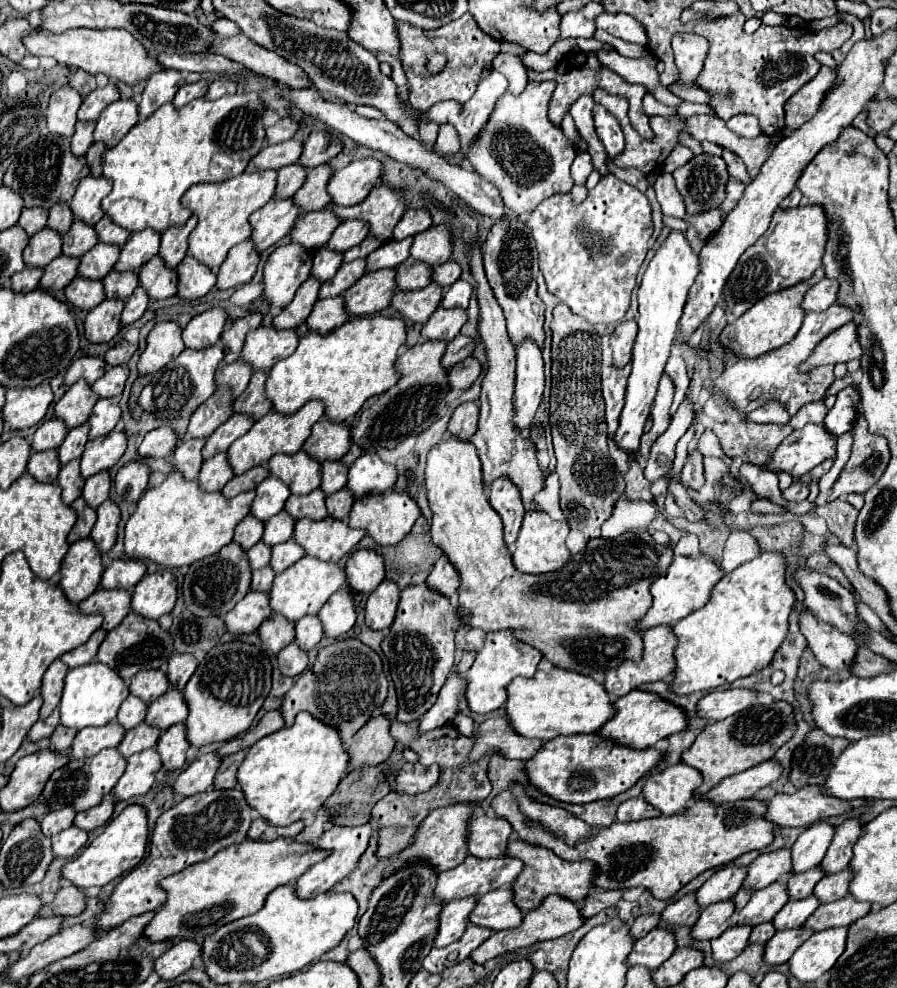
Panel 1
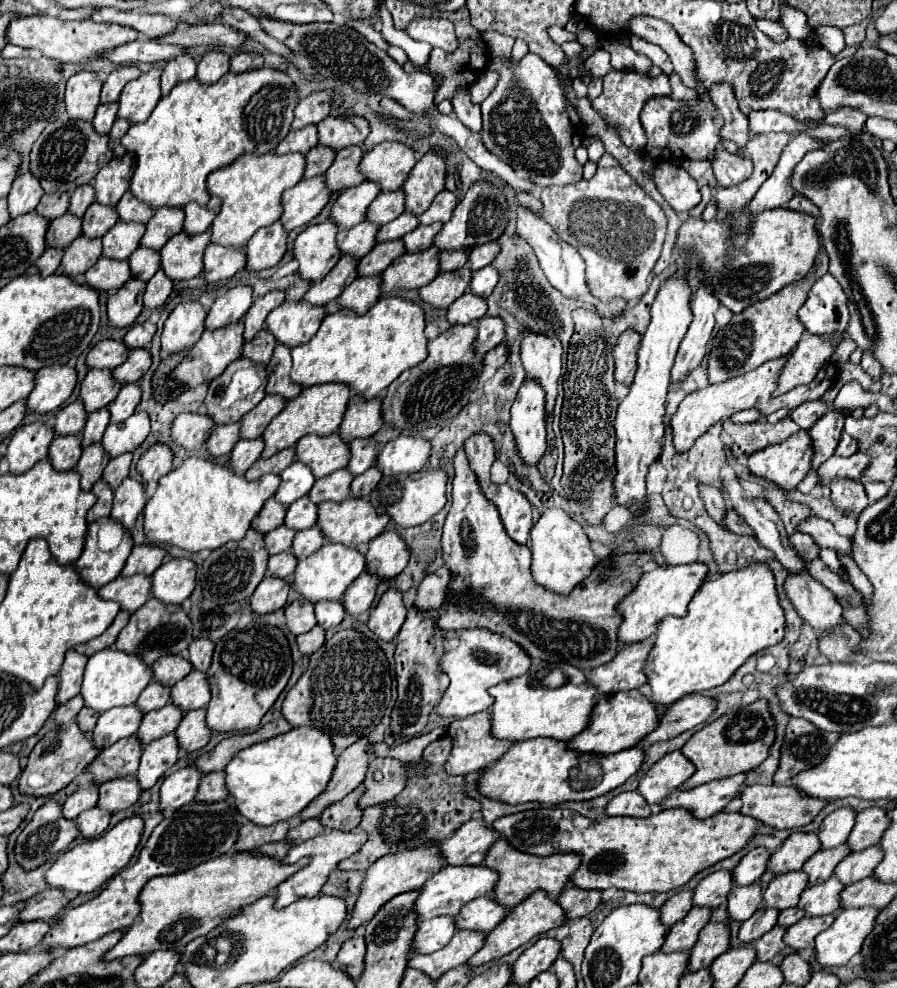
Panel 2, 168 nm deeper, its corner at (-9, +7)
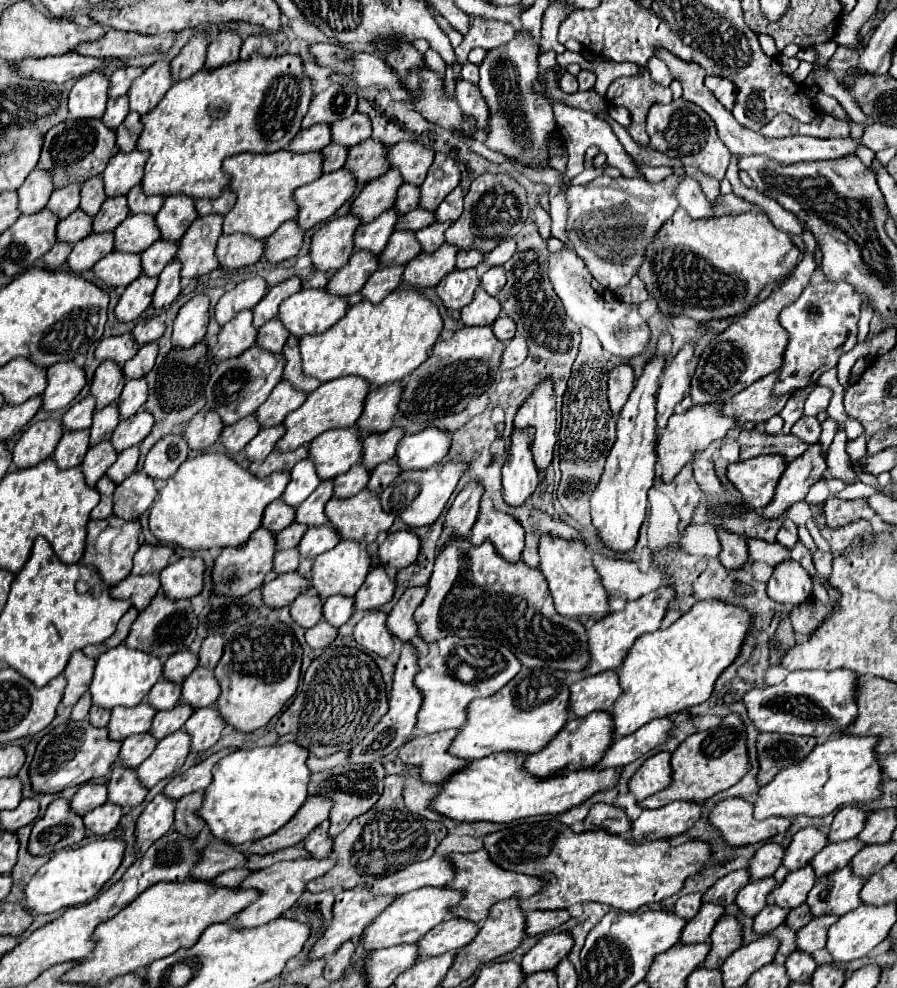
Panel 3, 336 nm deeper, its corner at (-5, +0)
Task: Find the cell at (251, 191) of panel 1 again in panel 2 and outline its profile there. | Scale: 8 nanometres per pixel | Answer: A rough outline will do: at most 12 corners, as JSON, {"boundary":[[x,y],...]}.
{"boundary":[[242,155],[208,177],[212,243],[246,247],[280,219],[304,155]]}

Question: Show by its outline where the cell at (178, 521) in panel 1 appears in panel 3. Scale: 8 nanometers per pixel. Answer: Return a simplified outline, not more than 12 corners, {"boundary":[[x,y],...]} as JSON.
{"boundary":[[224,454],[186,460],[150,532],[186,550],[236,548],[290,474],[258,480]]}

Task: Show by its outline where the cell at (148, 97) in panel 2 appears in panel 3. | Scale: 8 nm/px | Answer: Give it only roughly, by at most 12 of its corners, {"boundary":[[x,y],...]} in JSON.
{"boundary":[[156,62],[130,90],[130,110],[140,116],[158,106],[172,86],[168,62]]}

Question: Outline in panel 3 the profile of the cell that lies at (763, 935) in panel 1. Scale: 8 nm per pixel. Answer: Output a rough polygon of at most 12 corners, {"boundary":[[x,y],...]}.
{"boundary":[[806,904],[788,912],[786,924],[792,930],[806,926],[812,920]]}

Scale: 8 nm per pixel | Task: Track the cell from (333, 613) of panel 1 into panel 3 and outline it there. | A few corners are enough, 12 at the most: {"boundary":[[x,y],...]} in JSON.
{"boundary":[[368,572],[354,596],[356,610],[376,610],[394,594],[394,576]]}

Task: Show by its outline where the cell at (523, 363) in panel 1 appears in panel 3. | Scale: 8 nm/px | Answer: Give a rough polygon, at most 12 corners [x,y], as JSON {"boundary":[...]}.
{"boundary":[[534,428],[512,430],[502,494],[522,504],[538,486]]}

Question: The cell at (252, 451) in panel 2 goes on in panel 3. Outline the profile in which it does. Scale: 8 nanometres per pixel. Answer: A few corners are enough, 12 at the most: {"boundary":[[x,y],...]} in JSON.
{"boundary":[[284,426],[262,428],[244,448],[250,462],[262,462],[284,434]]}

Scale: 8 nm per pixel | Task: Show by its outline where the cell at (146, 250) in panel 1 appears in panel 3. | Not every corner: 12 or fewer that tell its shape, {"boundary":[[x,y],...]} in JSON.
{"boundary":[[168,196],[156,214],[160,238],[178,242],[194,220],[194,200]]}

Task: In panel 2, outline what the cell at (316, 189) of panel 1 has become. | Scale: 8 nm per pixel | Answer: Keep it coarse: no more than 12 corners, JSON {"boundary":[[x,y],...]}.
{"boundary":[[362,147],[340,149],[324,173],[332,191],[360,185]]}

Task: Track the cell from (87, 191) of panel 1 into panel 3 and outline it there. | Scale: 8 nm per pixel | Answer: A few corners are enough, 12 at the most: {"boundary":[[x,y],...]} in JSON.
{"boundary":[[118,152],[102,174],[108,198],[140,184],[146,152]]}

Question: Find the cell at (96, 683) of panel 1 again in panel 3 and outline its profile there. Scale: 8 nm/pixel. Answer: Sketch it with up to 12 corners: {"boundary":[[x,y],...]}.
{"boundary":[[124,644],[100,654],[90,682],[100,708],[138,706],[162,662]]}

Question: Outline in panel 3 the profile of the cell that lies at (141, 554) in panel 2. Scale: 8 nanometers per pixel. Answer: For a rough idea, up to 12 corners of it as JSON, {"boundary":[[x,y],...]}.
{"boundary":[[142,544],[132,574],[158,574],[172,556],[168,546]]}

